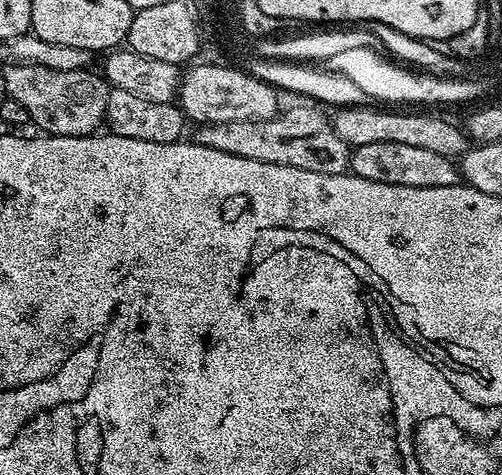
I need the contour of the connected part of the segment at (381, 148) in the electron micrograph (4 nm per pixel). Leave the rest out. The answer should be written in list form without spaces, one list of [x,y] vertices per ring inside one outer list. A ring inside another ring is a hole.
[[[374,141],[374,145],[351,148],[348,171],[353,175],[386,185],[406,185],[418,189],[446,189],[461,182],[462,172],[451,155],[421,149],[419,145],[398,145],[398,141]]]

